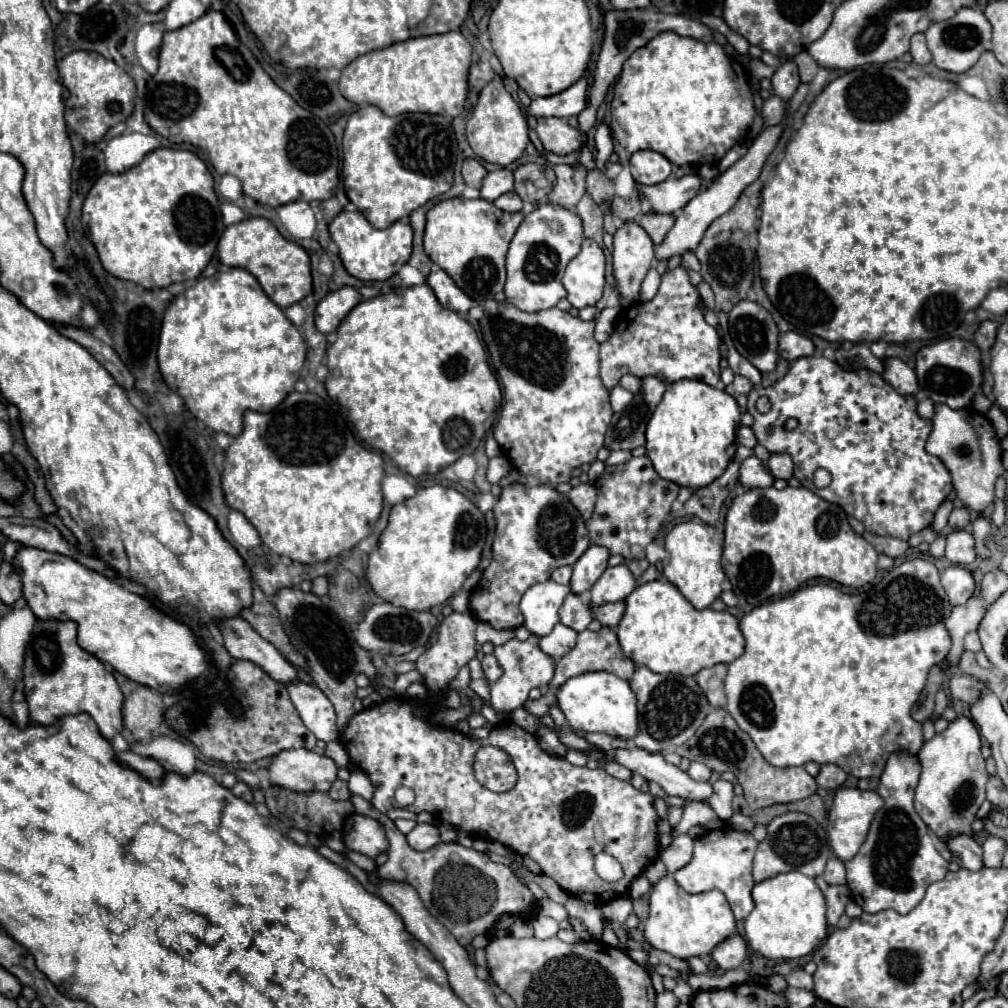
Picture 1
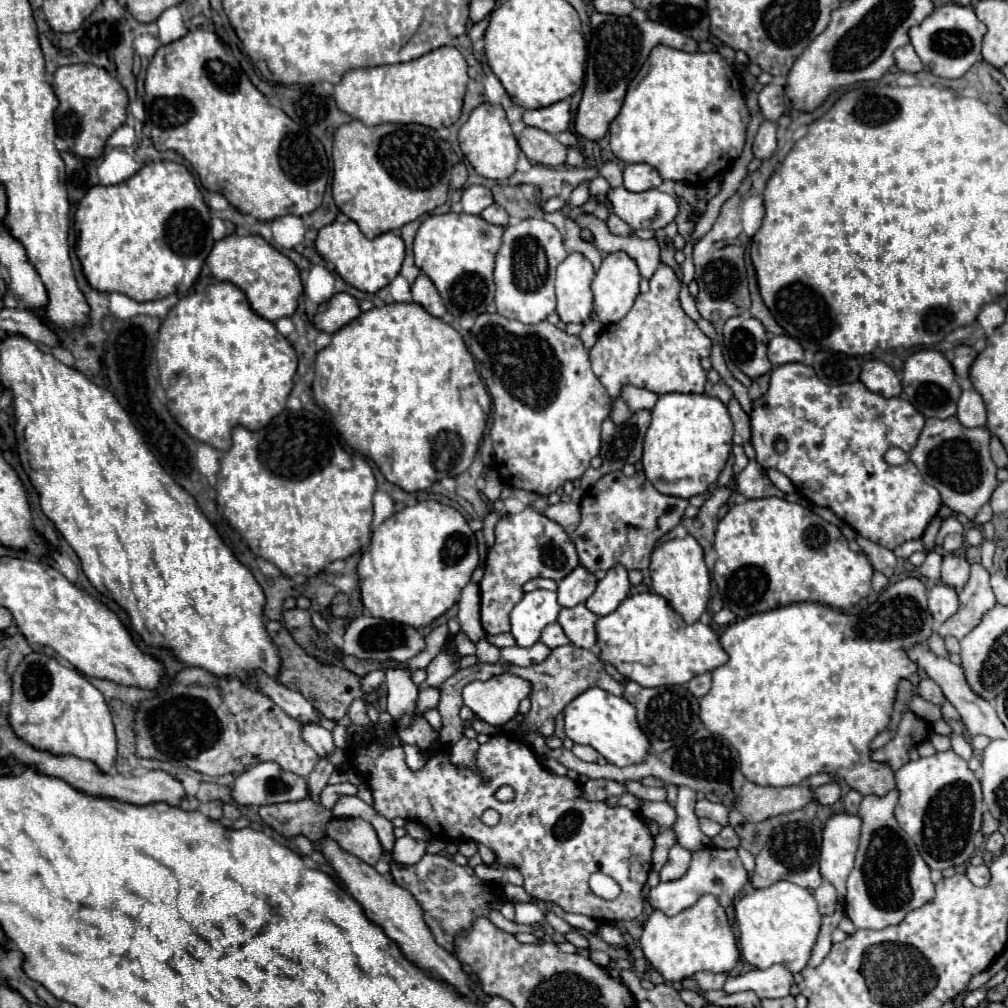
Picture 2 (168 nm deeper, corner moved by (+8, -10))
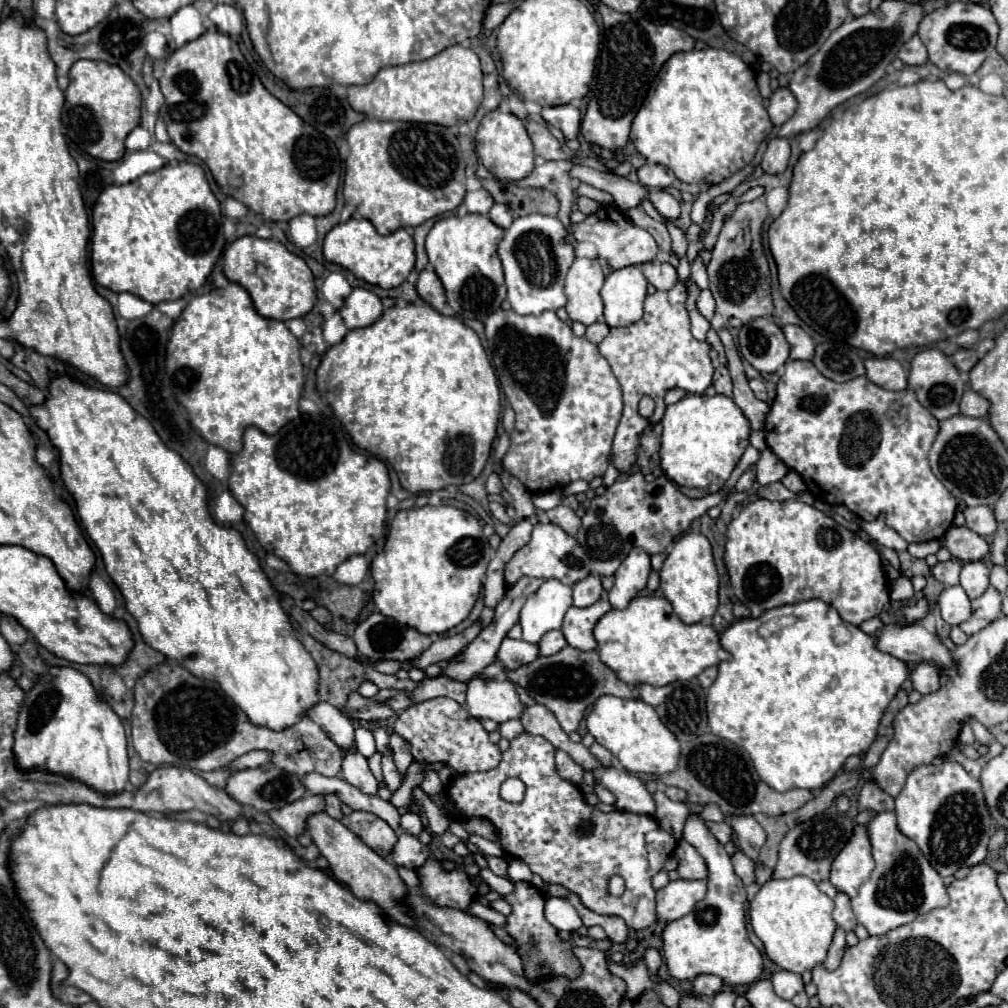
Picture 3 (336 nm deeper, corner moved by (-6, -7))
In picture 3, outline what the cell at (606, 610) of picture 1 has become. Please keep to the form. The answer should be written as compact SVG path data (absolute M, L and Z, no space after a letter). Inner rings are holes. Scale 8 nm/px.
M601 598L587 608L571 606L565 614L563 628L561 628L569 646L579 648L579 650L595 650L597 640L593 636L593 628L597 624L597 620L603 614L607 614L609 610L611 610L611 604L607 602L607 598Z

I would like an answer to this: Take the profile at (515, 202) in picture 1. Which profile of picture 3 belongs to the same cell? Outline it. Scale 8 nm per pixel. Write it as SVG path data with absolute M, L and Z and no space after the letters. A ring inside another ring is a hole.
M495 204L495 206L489 210L489 218L491 218L497 226L501 226L501 228L507 230L507 228L511 226L515 214L513 214L513 210L511 210L507 204Z

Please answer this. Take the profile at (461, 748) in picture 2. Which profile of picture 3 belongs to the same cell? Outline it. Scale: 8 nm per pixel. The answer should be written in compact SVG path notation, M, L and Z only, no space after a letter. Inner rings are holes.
M447 696L425 700L409 706L395 722L393 730L411 744L411 754L415 760L427 762L447 762L453 770L479 772L491 770L501 762L501 750L489 740L489 734L477 718L473 718L465 706L457 704Z

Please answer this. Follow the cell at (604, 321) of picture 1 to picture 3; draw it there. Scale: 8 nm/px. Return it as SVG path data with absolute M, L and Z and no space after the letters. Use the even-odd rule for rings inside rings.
M595 322L595 324L587 326L585 338L587 338L587 340L591 340L593 344L599 344L607 334L609 334L609 326L607 326L605 322Z

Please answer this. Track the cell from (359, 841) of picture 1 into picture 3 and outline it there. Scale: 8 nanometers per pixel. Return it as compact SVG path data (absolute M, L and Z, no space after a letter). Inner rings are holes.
M351 812L349 816L343 816L341 822L347 828L351 828L379 856L387 858L393 852L397 834L379 816L375 816L371 812Z

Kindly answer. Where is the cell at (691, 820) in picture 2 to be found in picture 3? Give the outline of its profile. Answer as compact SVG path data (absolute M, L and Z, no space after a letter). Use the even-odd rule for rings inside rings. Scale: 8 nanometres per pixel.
M691 814L685 822L683 840L697 848L709 868L707 896L695 904L695 908L673 922L667 922L663 930L663 960L669 974L677 980L695 980L699 974L715 974L729 986L751 984L761 976L763 956L751 944L745 928L745 886L735 876L731 858L723 844L709 832L705 820L699 814Z

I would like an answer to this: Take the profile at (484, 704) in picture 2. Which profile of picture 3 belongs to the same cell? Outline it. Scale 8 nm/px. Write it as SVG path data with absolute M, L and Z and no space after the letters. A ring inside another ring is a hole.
M475 678L469 682L465 708L473 718L491 718L497 724L511 718L521 718L525 710L513 682L483 678Z

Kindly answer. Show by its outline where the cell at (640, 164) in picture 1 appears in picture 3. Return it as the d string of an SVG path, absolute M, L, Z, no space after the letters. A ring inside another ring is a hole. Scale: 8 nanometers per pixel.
M645 164L637 170L639 182L647 188L669 188L675 176L661 164Z

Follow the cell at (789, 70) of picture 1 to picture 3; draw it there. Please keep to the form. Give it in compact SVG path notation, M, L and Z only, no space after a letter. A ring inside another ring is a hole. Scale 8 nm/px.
M777 88L769 100L769 116L771 122L775 126L781 126L783 122L787 122L791 118L791 114L795 114L797 106L795 106L795 96L791 94L789 88Z

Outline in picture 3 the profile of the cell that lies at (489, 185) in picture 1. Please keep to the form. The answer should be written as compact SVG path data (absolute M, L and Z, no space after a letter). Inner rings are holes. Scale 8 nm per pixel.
M479 188L475 192L467 192L463 202L465 202L467 210L475 212L475 214L487 214L491 210L491 206L495 204L495 200L491 198L491 194L485 188Z

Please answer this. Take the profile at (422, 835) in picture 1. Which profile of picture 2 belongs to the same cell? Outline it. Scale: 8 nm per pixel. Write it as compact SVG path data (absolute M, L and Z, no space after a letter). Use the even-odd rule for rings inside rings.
M409 835L395 839L395 845L391 849L391 857L399 865L415 865L423 855L425 855L425 841L417 841Z

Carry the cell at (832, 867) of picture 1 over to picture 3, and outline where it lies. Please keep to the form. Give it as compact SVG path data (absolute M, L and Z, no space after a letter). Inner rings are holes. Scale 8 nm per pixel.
M837 892L835 896L835 908L833 908L833 920L837 922L837 926L843 926L845 930L855 930L857 926L857 918L851 910L851 902L847 898L847 894L843 892Z

